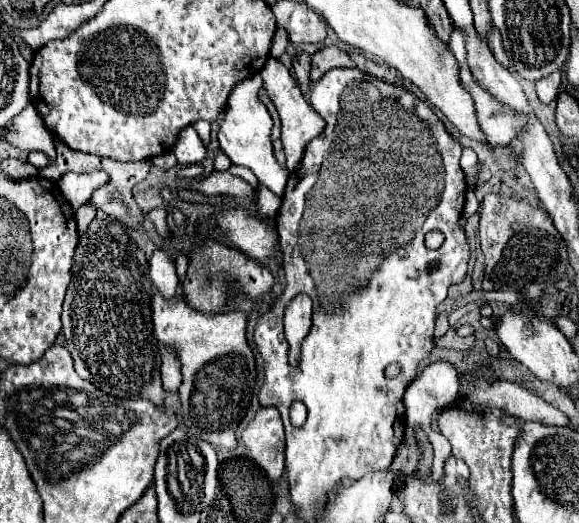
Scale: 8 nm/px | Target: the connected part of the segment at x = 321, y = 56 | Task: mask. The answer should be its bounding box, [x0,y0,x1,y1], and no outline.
[310,45,356,81]

